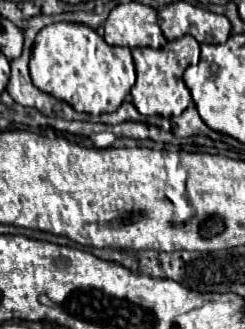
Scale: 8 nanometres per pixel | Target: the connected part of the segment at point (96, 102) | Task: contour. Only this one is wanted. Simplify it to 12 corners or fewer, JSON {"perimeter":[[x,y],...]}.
{"perimeter":[[80,23],[36,35],[30,77],[90,115],[136,81],[130,49]]}

